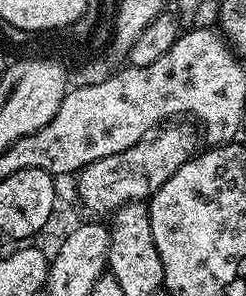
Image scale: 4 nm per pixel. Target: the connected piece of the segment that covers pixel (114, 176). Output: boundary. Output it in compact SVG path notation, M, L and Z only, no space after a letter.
M164 124L154 135L138 141L133 147L129 147L117 155L109 155L105 159L97 159L93 163L86 165L84 169L80 169L77 180L79 180L79 197L83 200L84 207L92 209L95 213L111 215L114 214L116 209L128 205L131 201L146 202L153 196L161 187L161 183L165 183L165 179L169 179L169 175L173 175L173 171L181 168L197 152L197 146L195 146L194 139L191 138L190 131L182 129L179 125L182 124Z

